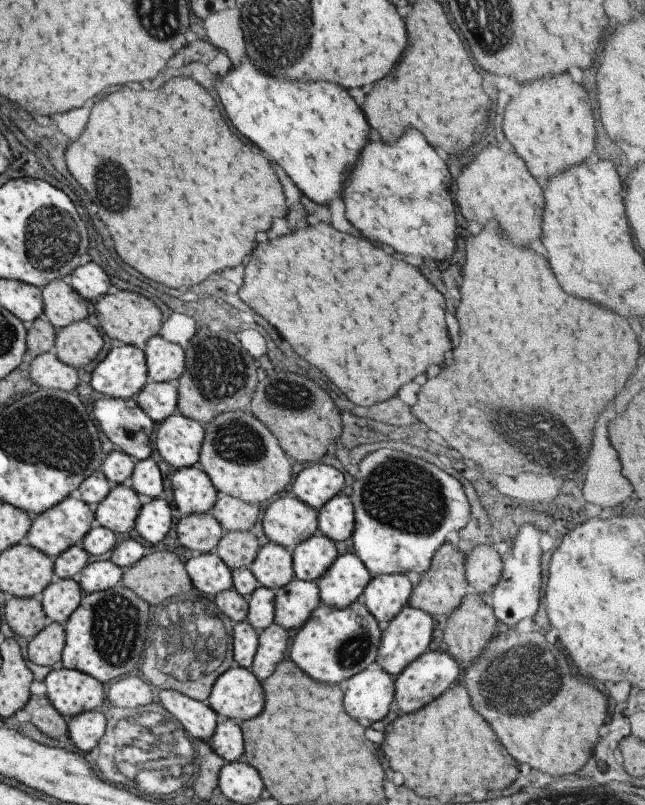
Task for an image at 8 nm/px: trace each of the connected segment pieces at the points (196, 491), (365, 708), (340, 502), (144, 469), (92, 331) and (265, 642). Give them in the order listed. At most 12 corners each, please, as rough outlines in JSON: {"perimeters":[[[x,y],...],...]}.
{"perimeters":[[[199,466],[171,477],[178,510],[210,513],[217,488]],[[376,662],[348,679],[344,708],[382,720],[395,682]],[[342,492],[318,510],[318,533],[334,542],[355,529],[355,510]],[[136,461],[127,482],[138,494],[163,498],[158,464]],[[87,321],[57,331],[54,353],[86,368],[102,346]],[[275,622],[259,632],[250,670],[261,683],[284,660],[288,631]]]}

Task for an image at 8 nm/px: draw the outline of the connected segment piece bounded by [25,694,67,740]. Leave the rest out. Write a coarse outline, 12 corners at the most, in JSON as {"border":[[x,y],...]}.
{"border":[[32,694],[25,710],[38,732],[53,740],[67,723],[47,695]]}

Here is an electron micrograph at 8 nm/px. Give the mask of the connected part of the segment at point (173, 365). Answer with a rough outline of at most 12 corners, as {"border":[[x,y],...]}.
{"border":[[162,335],[146,343],[147,375],[178,382],[185,350]]}

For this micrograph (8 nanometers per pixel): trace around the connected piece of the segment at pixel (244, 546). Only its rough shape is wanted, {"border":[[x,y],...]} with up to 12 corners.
{"border":[[229,531],[214,552],[231,569],[250,569],[260,546]]}

